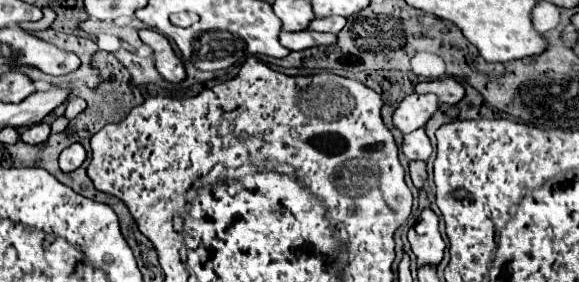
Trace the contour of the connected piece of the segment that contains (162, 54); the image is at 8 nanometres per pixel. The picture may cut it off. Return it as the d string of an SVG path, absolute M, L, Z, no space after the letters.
M140 30L138 32L140 40L144 44L148 44L152 50L154 50L154 62L156 62L156 70L158 74L166 80L166 82L182 82L186 78L186 72L184 72L184 64L182 60L174 54L170 42L166 40L166 36L162 36L160 32L156 30Z

